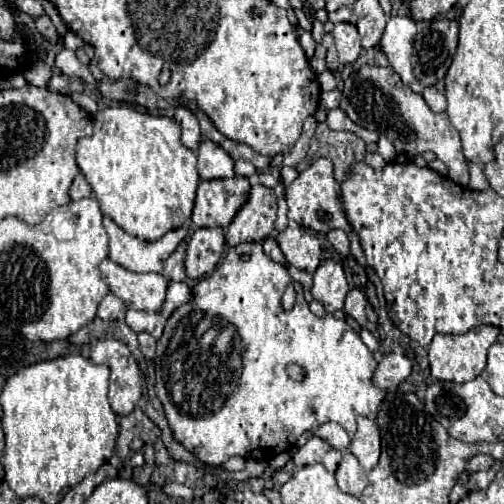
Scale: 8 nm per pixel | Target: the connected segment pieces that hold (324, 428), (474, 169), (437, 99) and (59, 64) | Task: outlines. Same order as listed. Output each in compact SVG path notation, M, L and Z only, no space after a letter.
M335 422L321 424L317 430L313 430L313 434L319 436L321 440L325 440L329 446L333 446L339 452L345 452L349 448L349 442L351 442L349 434L341 426L337 426Z
M467 162L467 164L469 164L469 172L471 172L469 188L471 188L471 190L487 190L487 188L489 188L489 182L487 182L483 170L481 170L477 164L473 164L473 162Z
M427 86L425 90L423 90L423 98L425 98L425 102L429 104L429 108L433 110L433 112L445 112L445 108L447 108L447 100L445 100L445 96L435 88L435 86Z
M63 48L63 50L57 54L57 58L55 58L55 68L57 68L63 76L73 76L73 78L79 78L79 80L83 80L83 82L87 82L87 84L95 84L93 74L89 72L89 68L87 68L85 64L81 64L81 62L77 60L77 56L75 56L73 50Z

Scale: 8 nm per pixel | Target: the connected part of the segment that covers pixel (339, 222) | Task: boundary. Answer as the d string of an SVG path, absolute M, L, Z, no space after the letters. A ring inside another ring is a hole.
M319 158L307 170L303 170L285 188L285 196L287 196L287 206L289 206L287 218L295 220L303 228L327 234L329 230L335 230L335 228L345 230L349 226L345 210L343 210L343 204L339 202L337 182L333 178L333 162L329 162L329 158Z

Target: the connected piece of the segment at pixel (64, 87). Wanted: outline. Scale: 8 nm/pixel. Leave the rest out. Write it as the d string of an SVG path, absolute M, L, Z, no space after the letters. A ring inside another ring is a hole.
M53 74L51 82L49 82L49 90L59 92L59 94L69 94L69 82L61 74Z

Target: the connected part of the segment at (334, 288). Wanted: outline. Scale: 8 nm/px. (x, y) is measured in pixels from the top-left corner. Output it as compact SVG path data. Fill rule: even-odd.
M325 260L313 274L313 288L311 288L313 298L321 302L329 312L335 312L343 308L347 292L349 284L343 266L335 260Z

